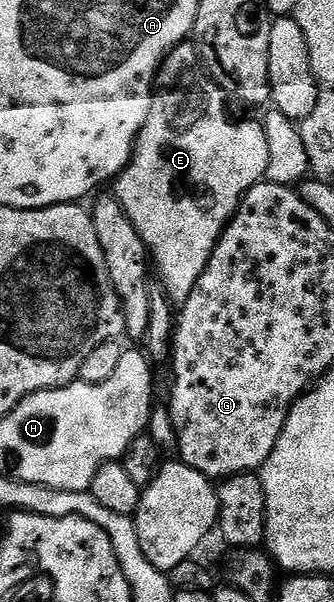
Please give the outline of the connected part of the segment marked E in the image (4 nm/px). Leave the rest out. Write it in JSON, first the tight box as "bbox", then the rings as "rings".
{"bbox":[115,41,269,305],"rings":[[[186,41],[174,47],[166,55],[164,61],[161,62],[161,68],[157,71],[157,81],[153,88],[151,109],[147,113],[145,124],[141,126],[141,132],[137,134],[137,142],[133,149],[133,158],[129,160],[129,163],[122,169],[121,174],[115,180],[115,186],[117,186],[115,198],[121,202],[121,207],[127,213],[131,225],[135,225],[139,237],[145,242],[146,247],[148,247],[151,263],[155,268],[155,275],[161,278],[163,285],[161,287],[165,295],[168,296],[169,302],[173,305],[183,304],[187,301],[187,297],[191,297],[191,289],[195,289],[195,285],[199,281],[199,277],[203,273],[203,269],[207,265],[207,261],[211,257],[211,253],[215,249],[219,237],[225,232],[225,227],[232,221],[234,215],[237,214],[237,207],[241,203],[241,198],[253,186],[265,179],[269,154],[267,153],[267,133],[264,126],[260,122],[232,123],[229,120],[228,113],[225,112],[225,103],[227,104],[225,92],[221,90],[219,84],[206,71],[196,46],[192,42]]]}

